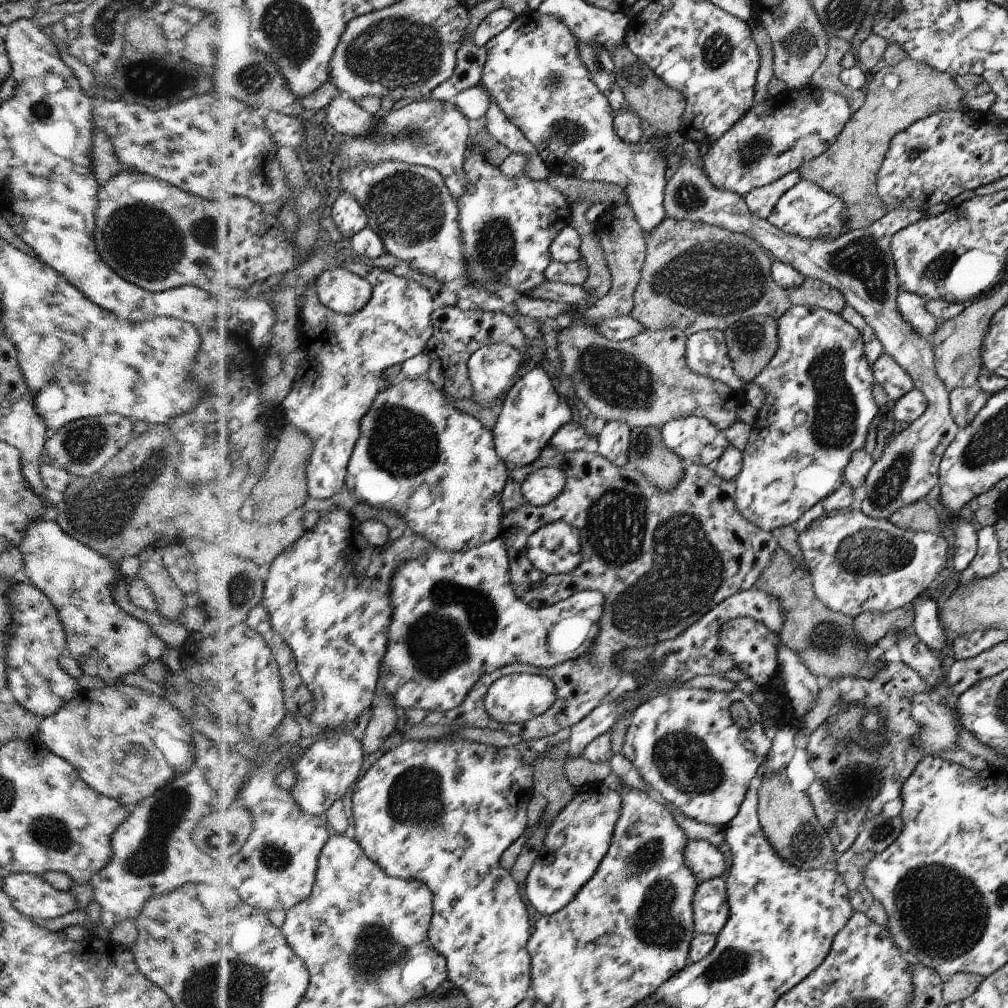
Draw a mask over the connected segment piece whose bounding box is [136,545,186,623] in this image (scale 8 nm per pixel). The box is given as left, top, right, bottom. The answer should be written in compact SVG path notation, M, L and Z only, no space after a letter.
M148 545L138 557L140 568L136 578L141 578L152 590L159 606L158 613L177 623L180 622L177 620L178 613L186 604L186 598L164 566L163 549Z

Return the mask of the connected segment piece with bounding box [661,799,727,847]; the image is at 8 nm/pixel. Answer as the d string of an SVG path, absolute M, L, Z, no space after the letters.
M661 799L666 805L666 808L673 814L673 817L685 830L690 841L706 841L719 847L724 839L726 840L727 828L725 825L716 826L710 823L701 823L688 815L685 815L680 807L674 806L666 800Z

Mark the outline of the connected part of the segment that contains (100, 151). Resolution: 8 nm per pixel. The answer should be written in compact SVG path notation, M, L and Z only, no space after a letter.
M93 131L93 169L100 186L122 170L113 140L104 131Z

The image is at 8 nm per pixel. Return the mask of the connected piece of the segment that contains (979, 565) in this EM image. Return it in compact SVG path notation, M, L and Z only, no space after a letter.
M982 526L977 531L977 553L974 560L960 574L958 585L965 587L994 576L1000 569L1001 558L999 553L999 542L995 535L995 526Z

